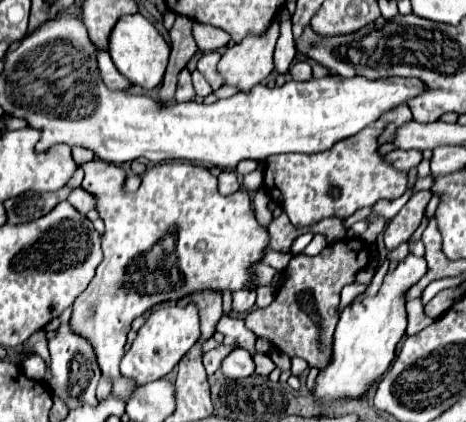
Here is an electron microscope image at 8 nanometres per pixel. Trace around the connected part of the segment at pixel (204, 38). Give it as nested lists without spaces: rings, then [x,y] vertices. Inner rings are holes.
[[[195,23],[193,25],[193,37],[197,41],[197,47],[207,53],[207,51],[215,51],[215,49],[221,49],[229,43],[229,35],[223,31],[223,29],[217,29],[217,27],[211,27],[211,25],[199,25]]]

